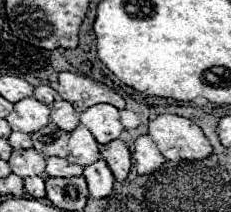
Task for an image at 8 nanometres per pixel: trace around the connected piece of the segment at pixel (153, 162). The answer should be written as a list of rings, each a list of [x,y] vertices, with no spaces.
[[[139,136],[139,138],[135,140],[132,158],[134,160],[135,168],[141,176],[143,176],[143,174],[155,172],[155,170],[165,162],[165,158],[161,156],[157,144],[155,144],[149,136]]]

